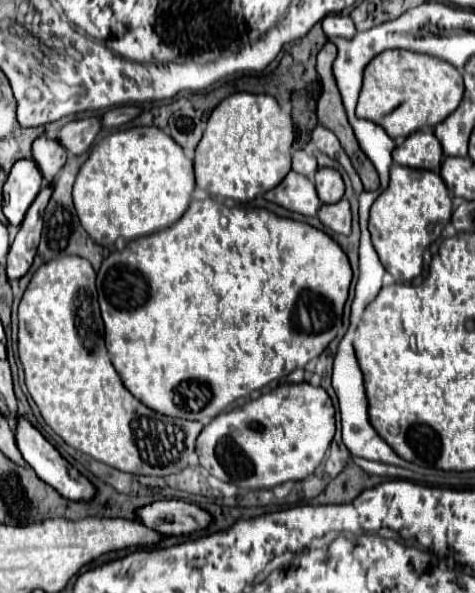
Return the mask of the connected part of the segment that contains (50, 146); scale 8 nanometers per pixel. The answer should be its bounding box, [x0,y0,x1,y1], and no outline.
[33,135,67,183]

